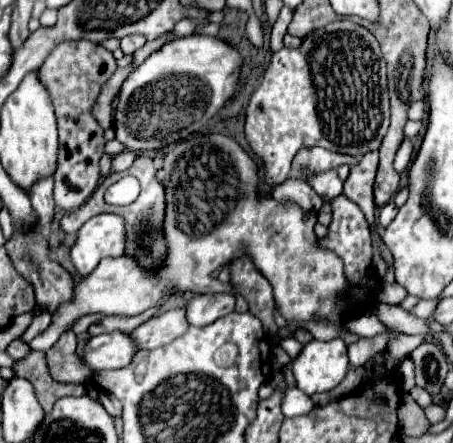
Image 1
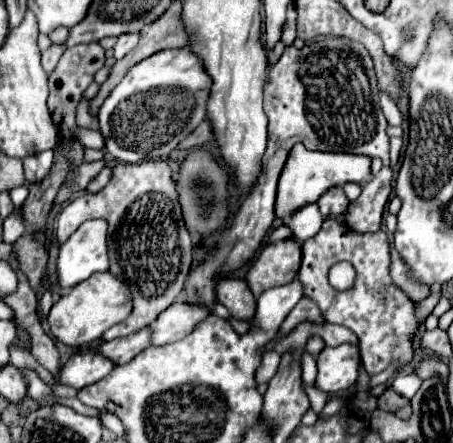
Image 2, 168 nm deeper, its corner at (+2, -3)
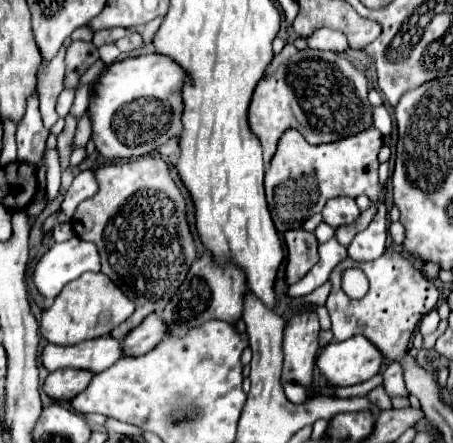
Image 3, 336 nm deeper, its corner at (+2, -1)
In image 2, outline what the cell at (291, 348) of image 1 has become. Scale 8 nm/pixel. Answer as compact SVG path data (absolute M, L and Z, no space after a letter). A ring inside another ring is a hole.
M305 350L301 355L301 372L302 379L305 383L310 386L314 386L315 377L317 374L316 360Z

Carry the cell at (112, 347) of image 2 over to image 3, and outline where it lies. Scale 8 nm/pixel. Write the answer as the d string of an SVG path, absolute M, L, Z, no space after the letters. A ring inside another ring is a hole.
M104 336L104 338L80 342L76 346L46 344L40 362L48 372L60 368L80 368L96 374L112 366L120 356L122 356L120 340L114 340L112 336Z

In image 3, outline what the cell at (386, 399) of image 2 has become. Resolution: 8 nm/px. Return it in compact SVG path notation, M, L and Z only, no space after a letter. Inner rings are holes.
M378 386L378 388L374 388L370 394L368 394L368 398L374 402L374 404L378 404L378 406L382 406L382 410L386 410L386 408L392 408L392 402L390 402L390 396L386 394L386 390L382 388L382 386Z

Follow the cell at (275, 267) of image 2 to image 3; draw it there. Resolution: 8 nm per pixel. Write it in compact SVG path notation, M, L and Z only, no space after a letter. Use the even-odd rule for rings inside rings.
M288 230L284 234L284 242L288 248L288 264L286 264L286 284L294 284L302 280L310 268L318 262L318 240L312 232L306 230Z

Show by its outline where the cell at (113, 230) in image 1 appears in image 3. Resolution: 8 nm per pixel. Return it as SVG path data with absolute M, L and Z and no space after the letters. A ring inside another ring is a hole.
M74 236L54 244L38 260L32 282L46 300L54 300L68 282L80 278L84 272L100 272L100 256L92 242Z

